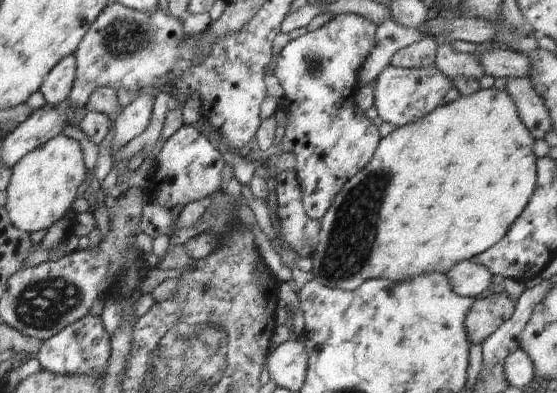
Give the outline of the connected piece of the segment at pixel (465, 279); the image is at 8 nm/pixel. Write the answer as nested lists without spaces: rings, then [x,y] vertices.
[[[471,260],[457,262],[446,271],[452,290],[461,297],[480,296],[490,286],[492,273]]]

